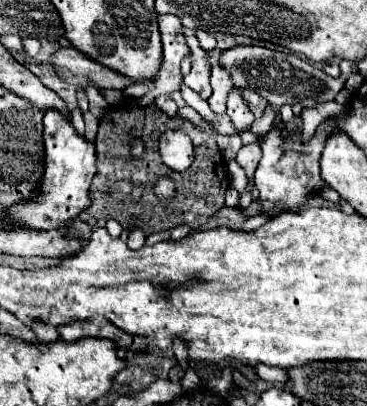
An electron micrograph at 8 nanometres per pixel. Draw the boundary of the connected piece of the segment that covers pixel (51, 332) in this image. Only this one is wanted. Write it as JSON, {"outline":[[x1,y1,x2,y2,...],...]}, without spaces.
{"outline":[[35,324,33,326,33,332,37,334,37,338,41,340,41,342,45,342,45,344,51,344,51,342,57,342,59,340,59,332,55,330,55,328,51,328,51,326,47,326,47,324]]}

